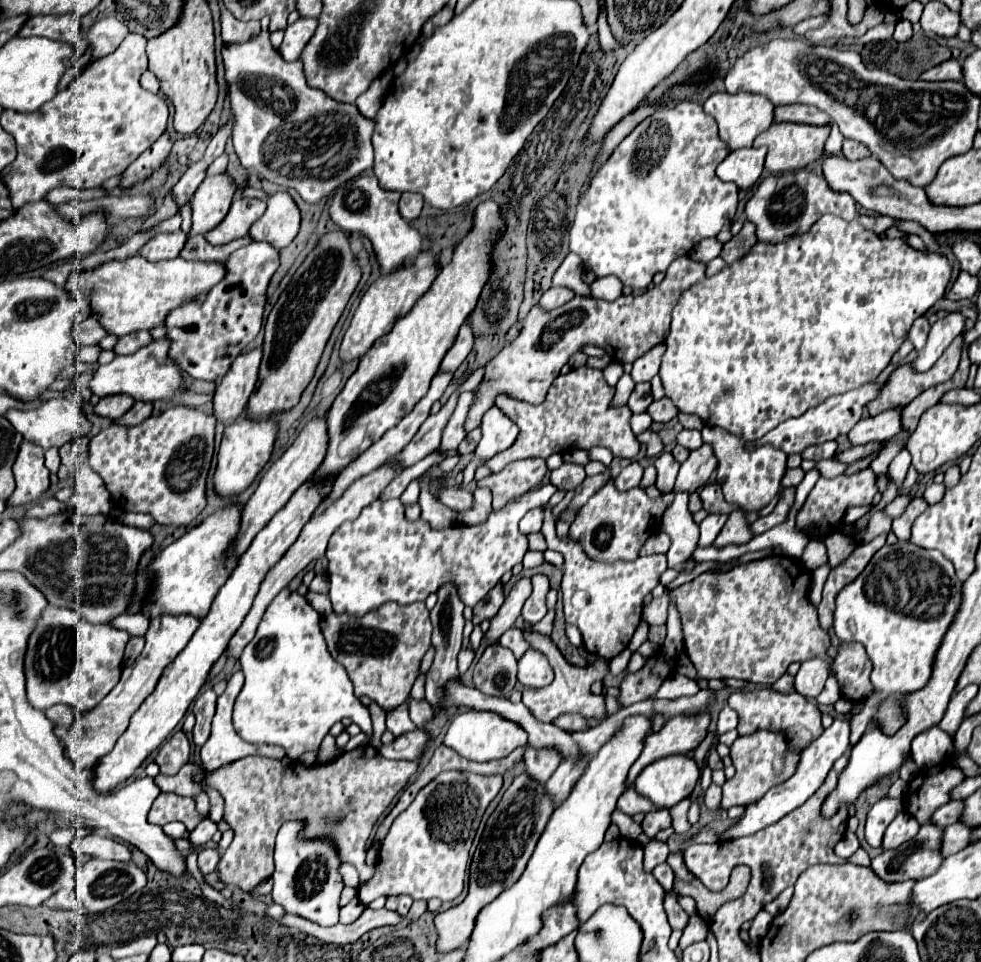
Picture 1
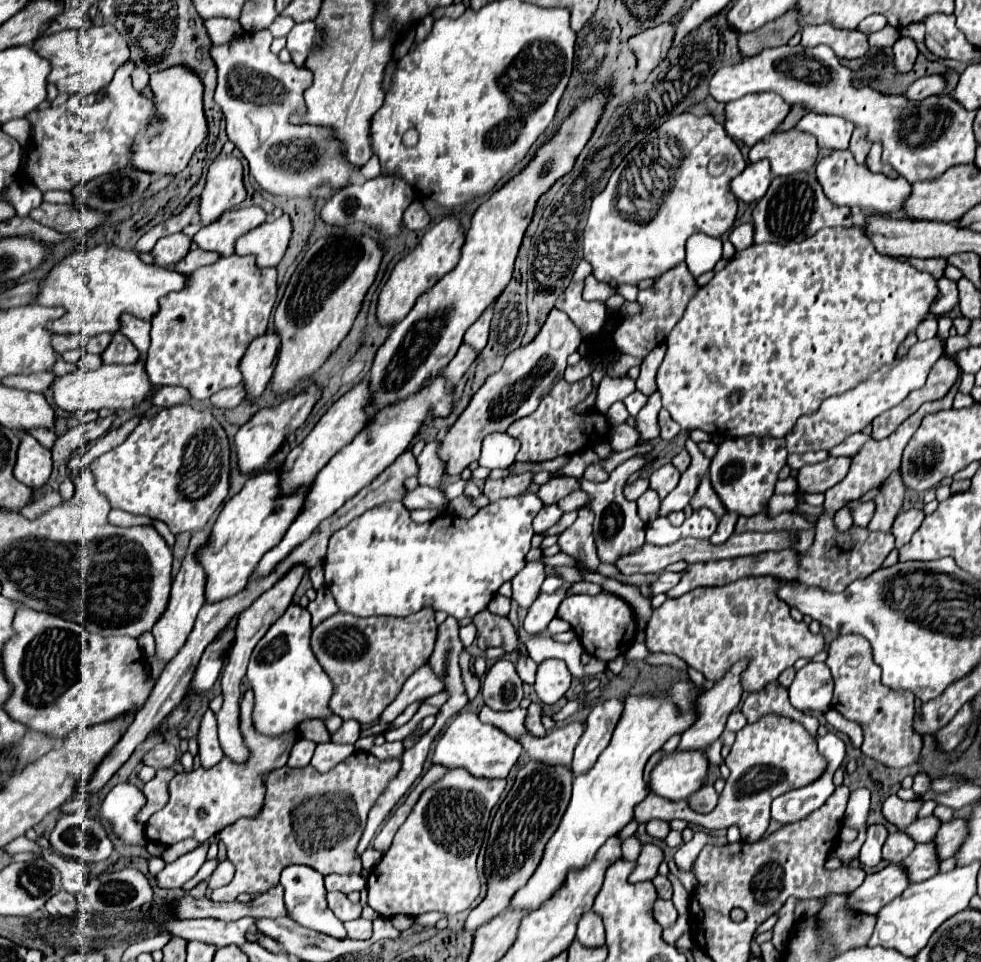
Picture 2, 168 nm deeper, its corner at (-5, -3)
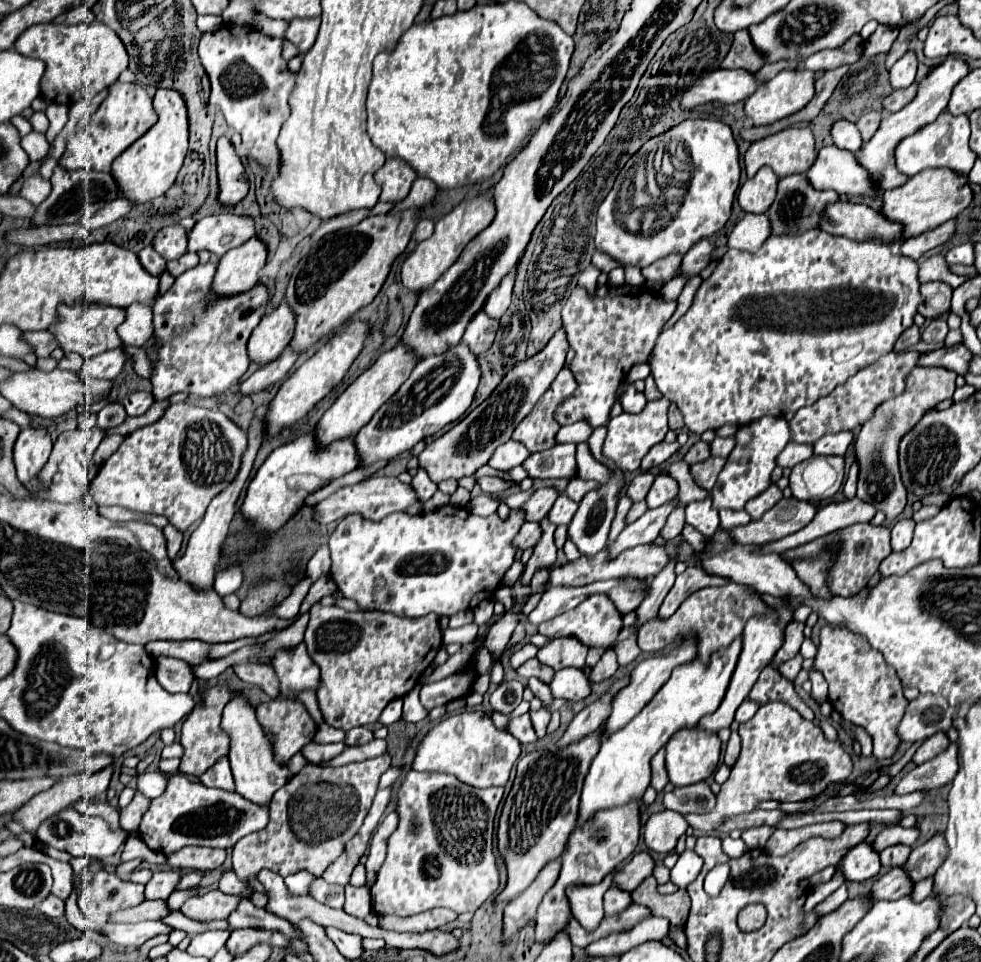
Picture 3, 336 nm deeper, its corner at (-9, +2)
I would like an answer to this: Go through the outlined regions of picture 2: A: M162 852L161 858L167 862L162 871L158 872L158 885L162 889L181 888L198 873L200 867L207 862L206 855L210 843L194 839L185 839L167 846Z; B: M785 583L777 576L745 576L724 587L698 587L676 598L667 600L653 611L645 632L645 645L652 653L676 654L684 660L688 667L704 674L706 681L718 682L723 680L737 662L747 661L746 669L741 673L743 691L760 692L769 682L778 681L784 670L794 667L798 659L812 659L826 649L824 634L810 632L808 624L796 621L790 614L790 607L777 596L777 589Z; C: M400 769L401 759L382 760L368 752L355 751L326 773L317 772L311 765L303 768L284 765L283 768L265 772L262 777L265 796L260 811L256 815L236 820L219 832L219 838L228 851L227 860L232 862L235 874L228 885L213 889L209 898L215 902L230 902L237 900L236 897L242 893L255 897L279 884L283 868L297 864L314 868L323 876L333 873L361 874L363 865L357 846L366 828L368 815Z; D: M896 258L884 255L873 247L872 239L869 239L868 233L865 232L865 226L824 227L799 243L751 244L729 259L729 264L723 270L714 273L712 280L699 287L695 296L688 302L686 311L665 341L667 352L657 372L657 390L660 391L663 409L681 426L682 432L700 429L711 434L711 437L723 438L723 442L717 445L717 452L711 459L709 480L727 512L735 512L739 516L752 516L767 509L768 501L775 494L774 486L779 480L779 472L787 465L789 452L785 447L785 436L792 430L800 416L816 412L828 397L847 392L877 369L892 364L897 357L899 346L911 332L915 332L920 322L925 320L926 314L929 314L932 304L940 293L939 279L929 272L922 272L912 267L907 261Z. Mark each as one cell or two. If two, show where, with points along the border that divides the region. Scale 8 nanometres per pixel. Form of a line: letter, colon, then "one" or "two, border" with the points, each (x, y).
A: two, border (199, 843), (196, 847), (167, 863)
B: one
C: one
D: two, border (784, 438), (750, 434), (738, 437), (725, 437), (723, 439)

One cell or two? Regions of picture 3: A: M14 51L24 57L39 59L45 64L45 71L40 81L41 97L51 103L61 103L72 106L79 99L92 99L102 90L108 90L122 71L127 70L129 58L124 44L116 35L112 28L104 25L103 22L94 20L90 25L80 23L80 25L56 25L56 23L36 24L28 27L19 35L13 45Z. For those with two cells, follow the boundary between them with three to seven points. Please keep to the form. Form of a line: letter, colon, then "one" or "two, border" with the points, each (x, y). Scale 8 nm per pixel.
A: one

